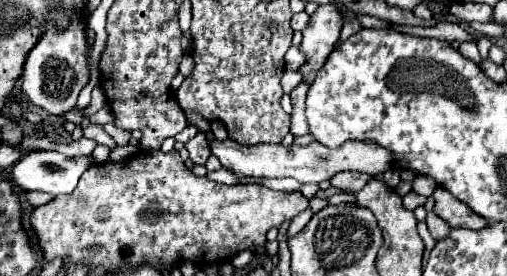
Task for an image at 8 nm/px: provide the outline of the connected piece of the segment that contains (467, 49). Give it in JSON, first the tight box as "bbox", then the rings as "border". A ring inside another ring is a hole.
{"bbox":[459,40,481,64],"border":[[[475,40],[461,42],[461,46],[459,46],[459,52],[461,52],[465,58],[473,60],[475,64],[479,64],[479,62],[481,62],[481,54],[479,54],[479,50],[477,50],[477,42],[475,42]]]}

